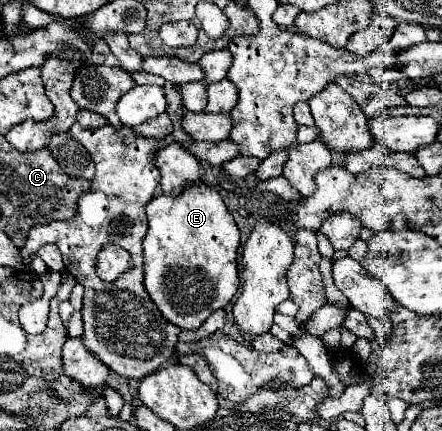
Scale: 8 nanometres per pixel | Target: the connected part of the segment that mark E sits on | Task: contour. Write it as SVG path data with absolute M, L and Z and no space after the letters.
M192 185L182 195L160 195L146 205L148 233L144 237L144 289L164 319L180 329L198 329L214 311L224 309L238 291L236 251L240 231L216 187Z

